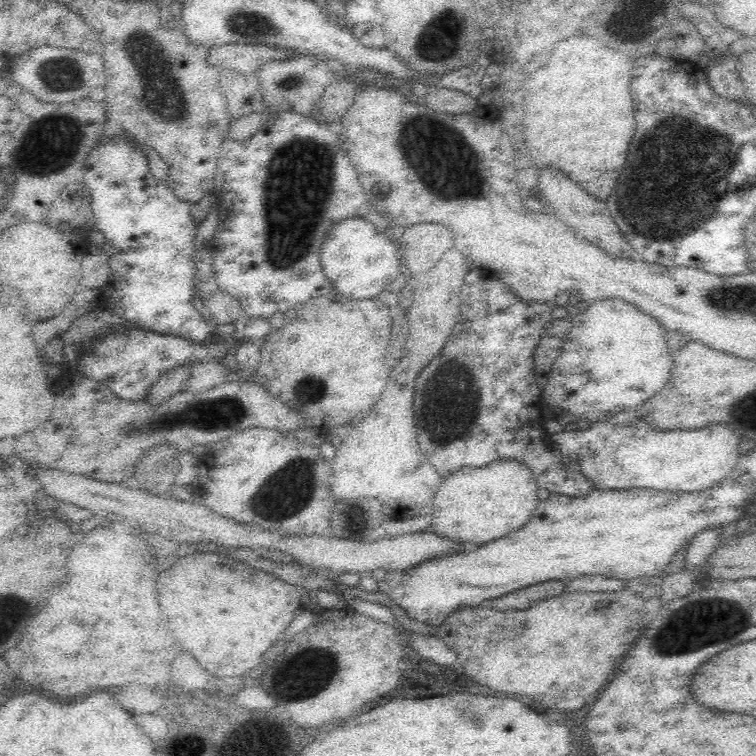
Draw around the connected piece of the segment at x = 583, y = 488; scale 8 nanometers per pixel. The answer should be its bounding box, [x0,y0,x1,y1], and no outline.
[414,270,593,497]

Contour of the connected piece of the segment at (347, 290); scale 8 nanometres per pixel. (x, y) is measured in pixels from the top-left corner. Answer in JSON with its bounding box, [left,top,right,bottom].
[320,218,402,300]

